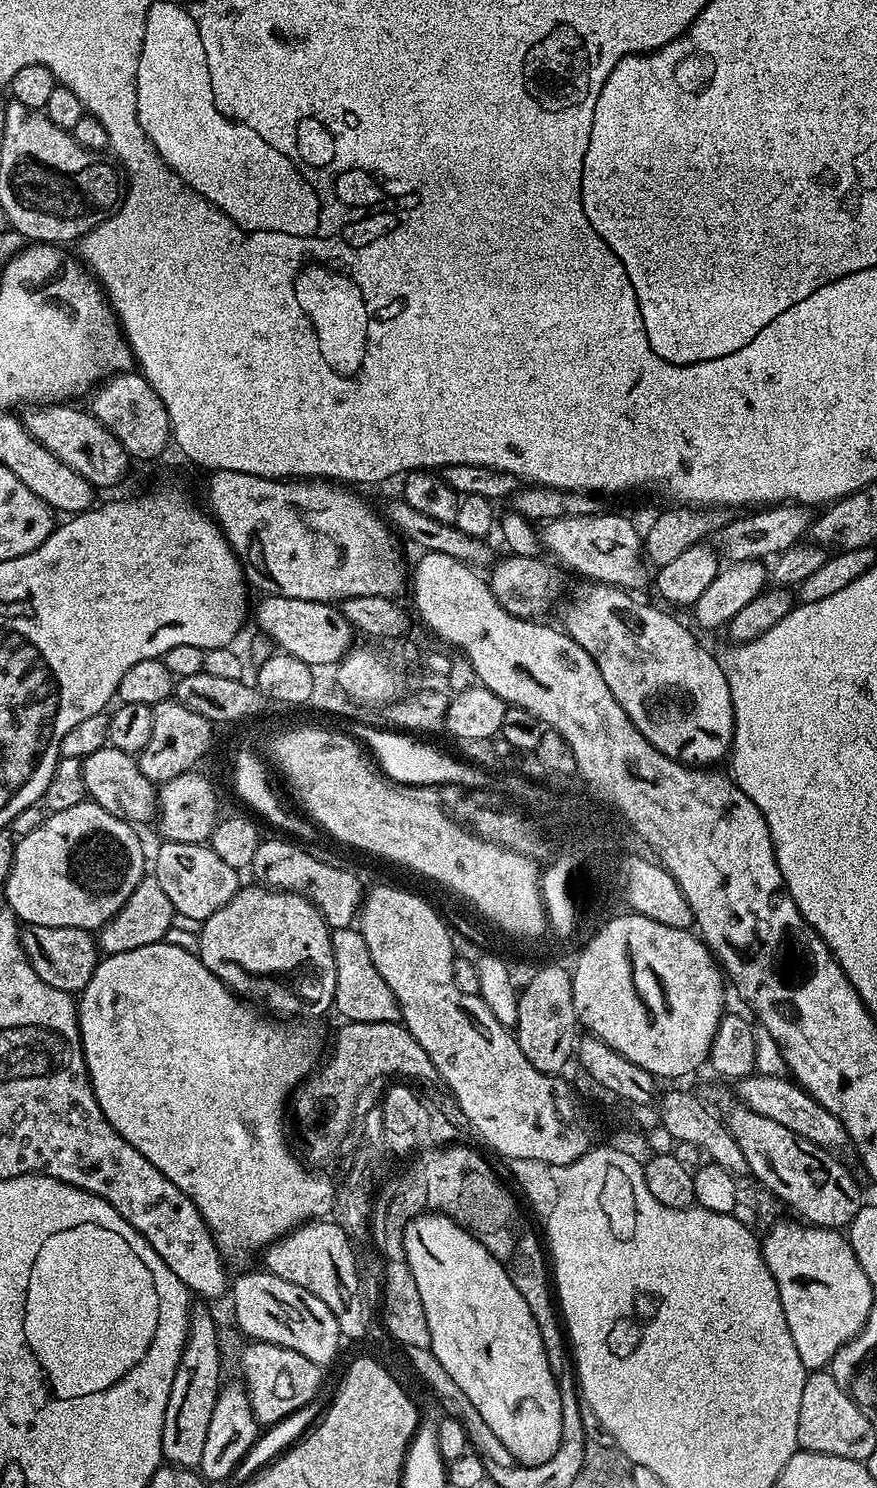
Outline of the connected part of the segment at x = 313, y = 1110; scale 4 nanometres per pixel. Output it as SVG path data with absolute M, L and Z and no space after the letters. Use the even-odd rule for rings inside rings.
M347 1021L342 1026L334 1038L330 1058L328 1060L326 1058L319 1070L293 1091L292 1100L294 1104L296 1102L298 1117L314 1120L318 1116L318 1104L329 1110L332 1100L338 1100L340 1104L348 1106L348 1094L352 1096L354 1092L362 1091L364 1084L367 1084L370 1078L378 1076L380 1072L388 1078L398 1075L402 1077L399 1079L409 1081L439 1079L437 1068L430 1060L430 1056L403 1023Z

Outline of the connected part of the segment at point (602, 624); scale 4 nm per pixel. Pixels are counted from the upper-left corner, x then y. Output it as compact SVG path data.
M588 582L583 586L585 588L564 608L563 631L568 633L571 640L578 642L578 646L582 646L582 650L586 650L586 654L590 654L590 658L594 658L598 670L602 670L602 678L606 681L606 686L610 686L610 694L614 694L618 706L622 706L622 710L626 710L630 722L636 725L636 729L640 731L642 738L646 738L646 742L650 742L650 746L654 746L654 750L658 750L666 758L678 761L679 764L689 766L719 765L716 763L723 756L725 759L732 751L732 735L734 734L734 710L732 709L730 686L728 685L728 675L725 667L721 667L719 662L696 641L695 634L682 621L675 620L668 612L663 612L663 610L668 611L663 607L660 607L660 609L655 608L652 604L639 604L632 597L635 595L629 594L622 588L613 588L610 584Z

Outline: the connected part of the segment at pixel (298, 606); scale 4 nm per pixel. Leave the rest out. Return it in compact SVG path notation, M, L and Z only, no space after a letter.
M275 594L265 595L263 599L257 608L255 605L254 620L256 616L256 624L262 630L260 632L287 656L293 656L313 666L335 666L353 647L354 629L335 603L323 604Z

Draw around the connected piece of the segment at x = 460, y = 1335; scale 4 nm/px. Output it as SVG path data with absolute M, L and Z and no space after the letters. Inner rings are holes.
M435 1210L414 1216L404 1231L404 1249L410 1274L414 1274L414 1286L422 1297L426 1310L426 1326L430 1326L430 1350L434 1358L450 1374L452 1383L470 1398L474 1410L494 1430L494 1438L510 1450L513 1461L520 1466L544 1464L557 1455L560 1435L566 1432L566 1413L560 1401L561 1385L556 1384L557 1373L546 1358L542 1334L538 1334L538 1322L530 1314L530 1306L518 1294L511 1271L478 1242L451 1216Z

